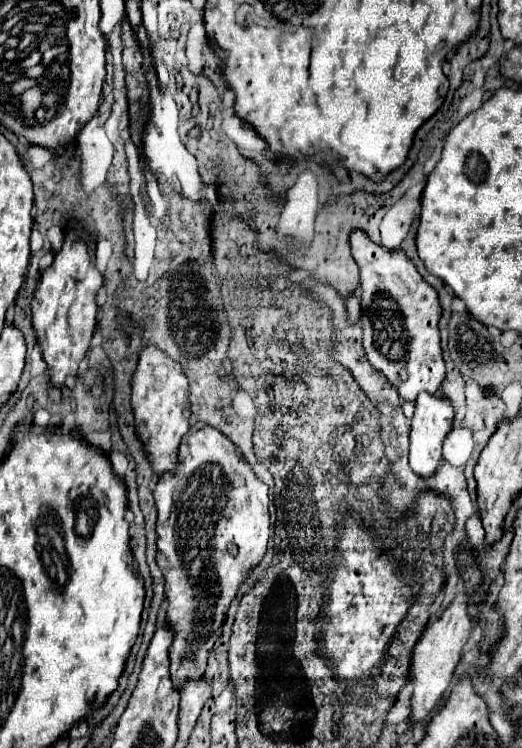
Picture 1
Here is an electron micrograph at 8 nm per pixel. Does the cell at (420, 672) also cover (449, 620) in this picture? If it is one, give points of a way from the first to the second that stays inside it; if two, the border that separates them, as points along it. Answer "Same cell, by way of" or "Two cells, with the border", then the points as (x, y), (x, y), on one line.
Same cell, by way of (441, 648)

